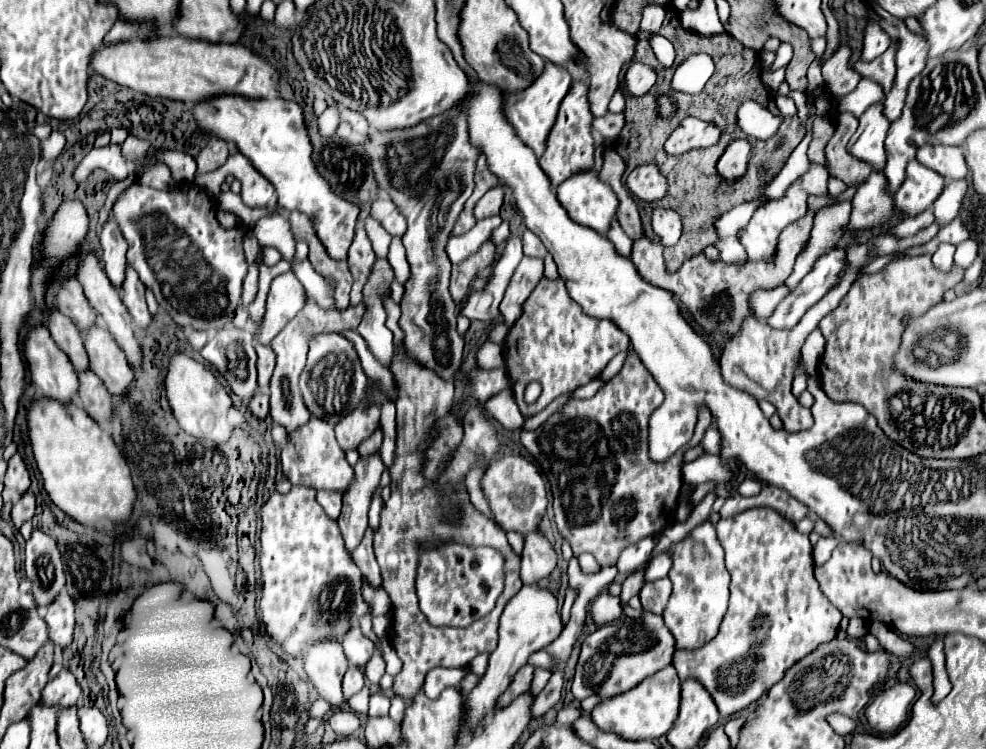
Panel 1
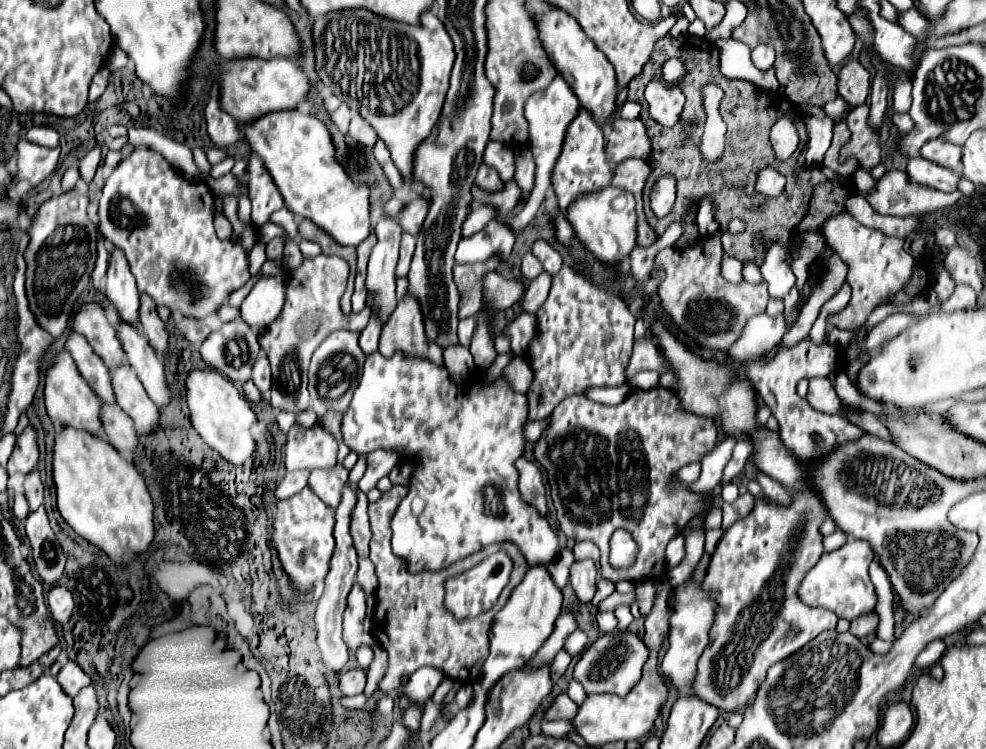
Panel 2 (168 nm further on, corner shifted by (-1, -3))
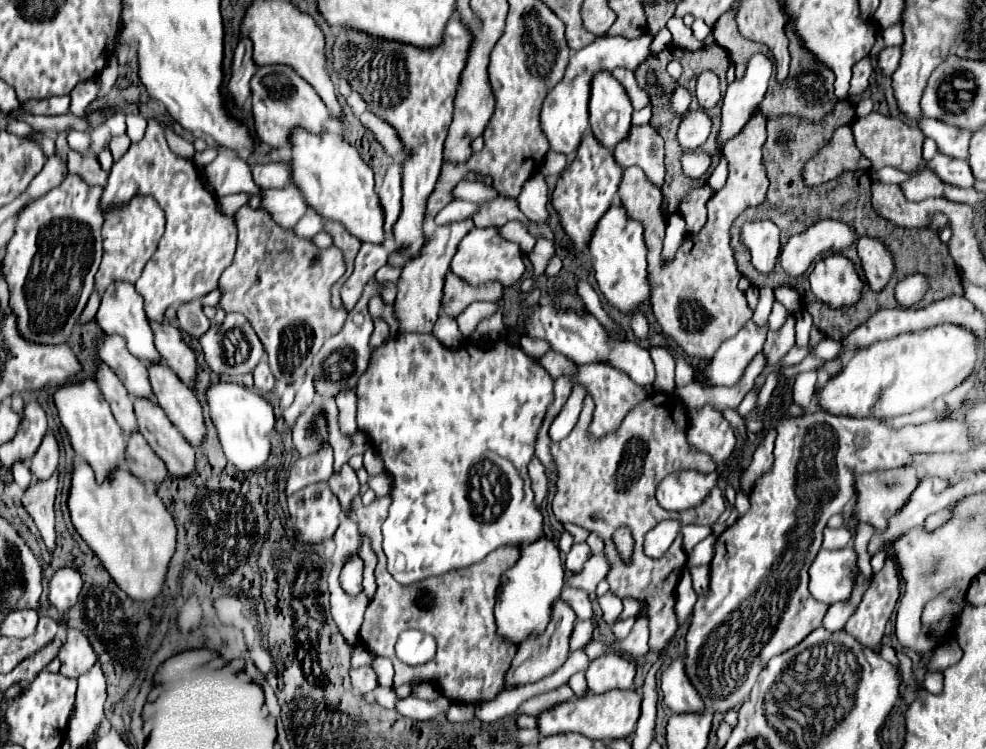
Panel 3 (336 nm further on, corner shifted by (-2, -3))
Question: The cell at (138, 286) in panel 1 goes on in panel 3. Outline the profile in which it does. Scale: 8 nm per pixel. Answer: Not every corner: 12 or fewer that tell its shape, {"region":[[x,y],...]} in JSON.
{"region":[[155,321],[155,347],[193,389],[195,351],[177,327]]}

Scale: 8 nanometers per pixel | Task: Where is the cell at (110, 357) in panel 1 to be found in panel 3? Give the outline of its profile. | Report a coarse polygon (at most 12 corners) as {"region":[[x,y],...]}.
{"region":[[149,399],[135,401],[139,433],[173,477],[195,473],[197,453]]}

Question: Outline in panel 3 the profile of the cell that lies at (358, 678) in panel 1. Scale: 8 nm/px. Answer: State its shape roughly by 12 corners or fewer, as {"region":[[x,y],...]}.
{"region":[[373,667],[351,671],[351,683],[361,695],[377,687]]}

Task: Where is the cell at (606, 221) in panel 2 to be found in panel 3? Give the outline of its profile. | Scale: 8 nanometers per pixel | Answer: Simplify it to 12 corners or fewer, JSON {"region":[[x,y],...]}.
{"region":[[615,203],[589,253],[609,305],[649,301],[643,227]]}

